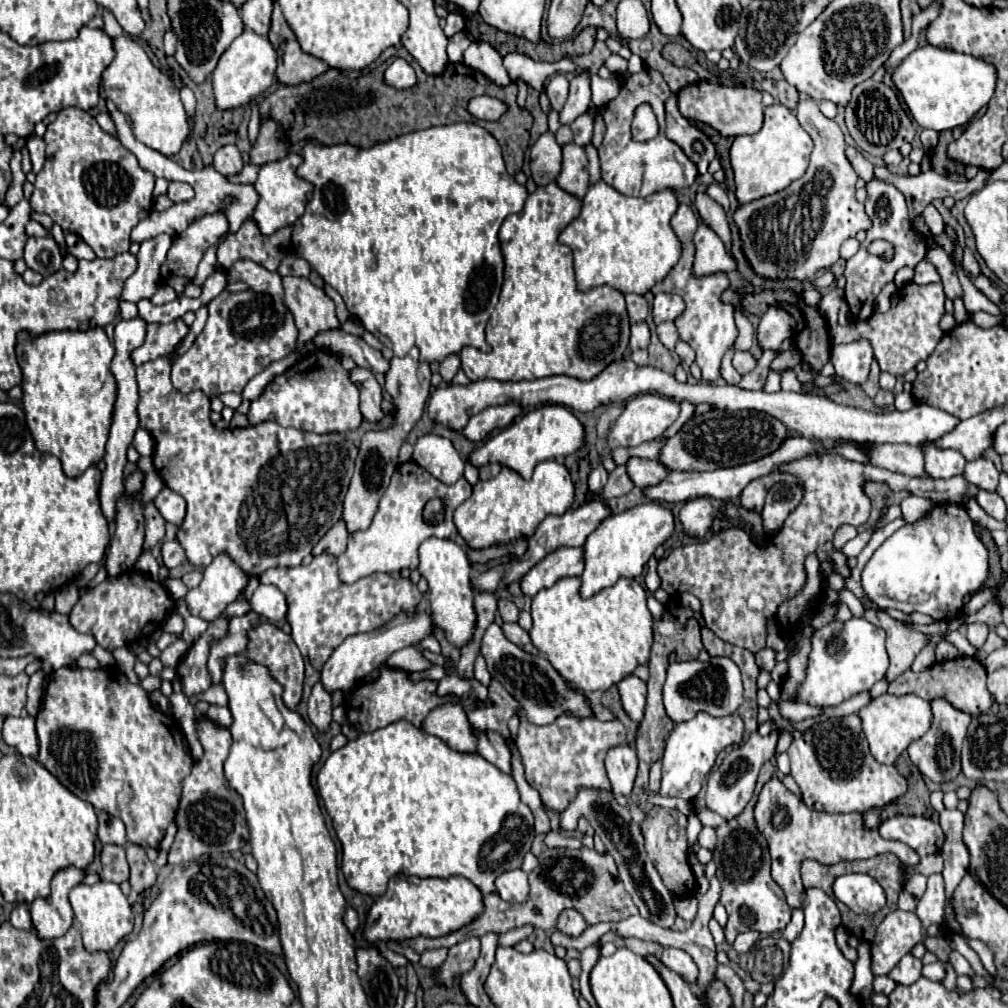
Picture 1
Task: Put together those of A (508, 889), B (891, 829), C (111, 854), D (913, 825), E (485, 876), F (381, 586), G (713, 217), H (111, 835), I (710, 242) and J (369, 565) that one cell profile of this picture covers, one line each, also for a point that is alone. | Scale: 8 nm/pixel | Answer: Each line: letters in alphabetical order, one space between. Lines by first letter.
A
B D
C
E
F
G
H
I
J

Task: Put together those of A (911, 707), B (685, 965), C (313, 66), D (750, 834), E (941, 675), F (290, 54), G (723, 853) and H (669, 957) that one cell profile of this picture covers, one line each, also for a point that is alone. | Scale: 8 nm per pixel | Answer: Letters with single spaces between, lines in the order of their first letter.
A
B H
C F
D G
E

